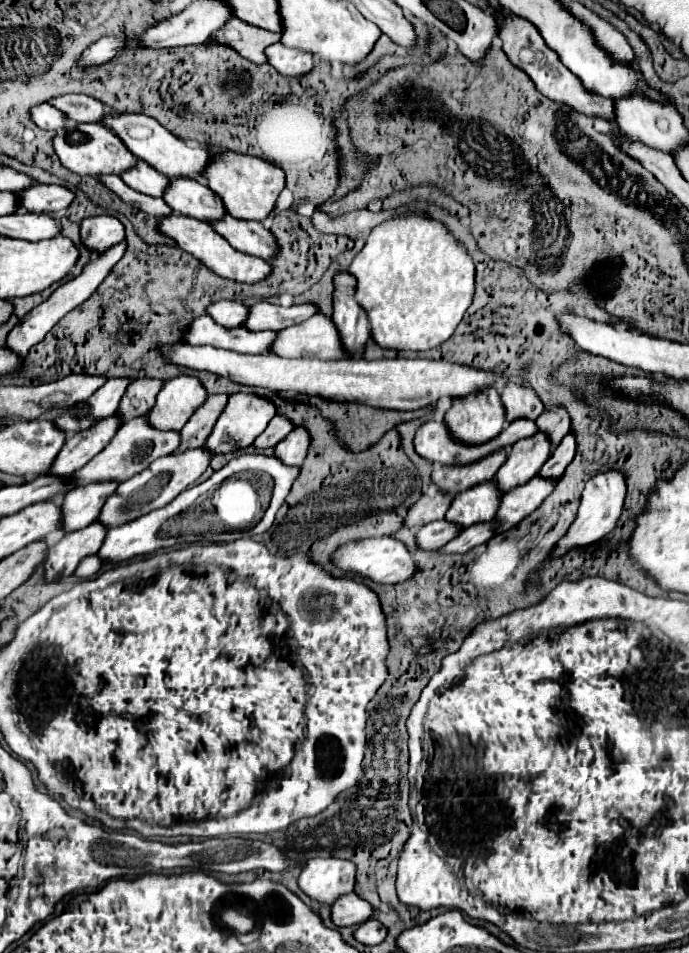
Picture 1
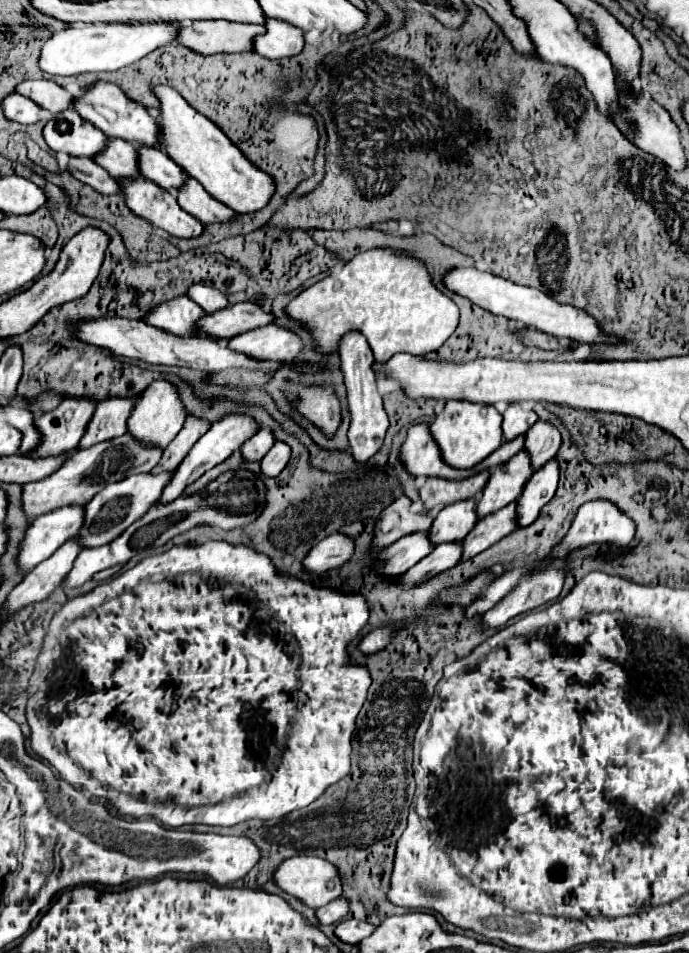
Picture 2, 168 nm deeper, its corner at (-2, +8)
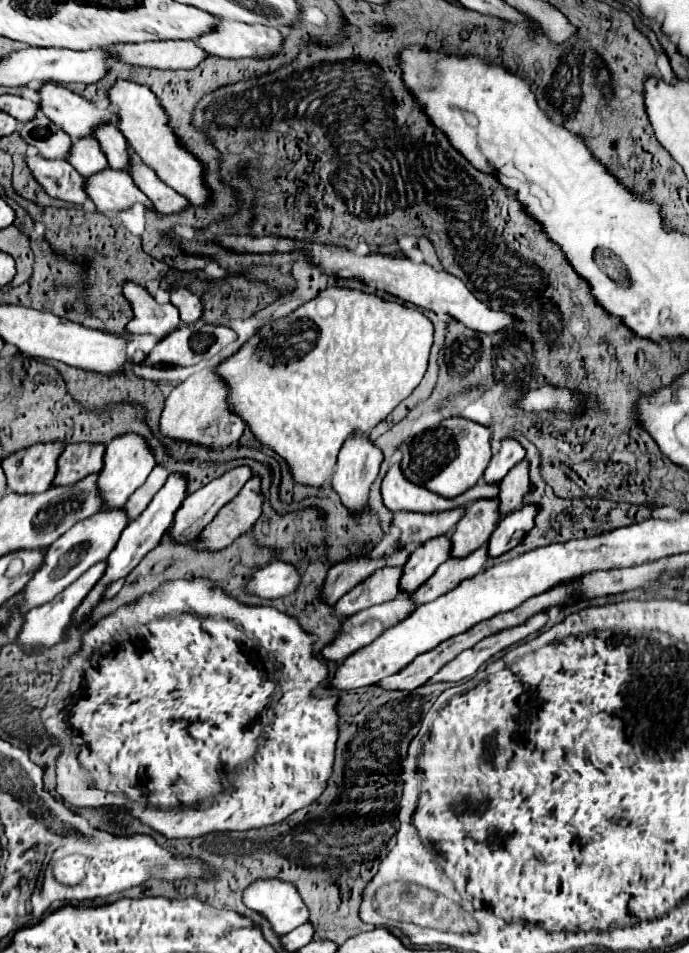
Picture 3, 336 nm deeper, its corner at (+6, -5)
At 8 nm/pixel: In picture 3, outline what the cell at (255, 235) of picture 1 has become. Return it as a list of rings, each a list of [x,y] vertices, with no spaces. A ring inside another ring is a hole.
[[[132,152],[132,178],[136,182],[136,186],[152,200],[154,208],[162,214],[178,214],[184,212],[186,208],[190,208],[190,202],[180,196],[176,190],[172,190],[170,186],[166,186],[154,172],[152,168],[148,168],[134,152]]]

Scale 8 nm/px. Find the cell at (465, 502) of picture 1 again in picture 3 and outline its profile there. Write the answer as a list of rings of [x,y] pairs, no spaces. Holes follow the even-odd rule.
[[[436,536],[418,546],[404,566],[404,578],[400,580],[400,588],[418,590],[436,572],[436,568],[450,558],[450,552],[452,542],[448,536]]]

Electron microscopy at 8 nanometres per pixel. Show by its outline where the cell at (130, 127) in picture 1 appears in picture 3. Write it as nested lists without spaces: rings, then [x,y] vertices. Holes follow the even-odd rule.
[[[42,84],[40,108],[58,128],[68,132],[72,140],[90,138],[96,128],[118,120],[110,110],[100,110],[90,100],[58,84]]]

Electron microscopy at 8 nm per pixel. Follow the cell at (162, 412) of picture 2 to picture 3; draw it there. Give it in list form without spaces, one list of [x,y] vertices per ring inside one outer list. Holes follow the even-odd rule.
[[[120,434],[116,436],[108,446],[106,446],[106,454],[104,454],[104,468],[100,472],[98,478],[98,486],[100,492],[104,494],[104,508],[112,508],[112,506],[124,506],[128,502],[128,498],[134,494],[136,488],[140,488],[148,474],[152,472],[152,468],[156,466],[154,460],[154,452],[148,444],[148,440],[140,434]]]

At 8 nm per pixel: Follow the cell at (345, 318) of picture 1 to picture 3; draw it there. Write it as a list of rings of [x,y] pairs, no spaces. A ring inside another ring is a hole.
[[[354,432],[344,442],[344,446],[340,448],[340,454],[338,454],[332,486],[338,492],[338,496],[342,498],[342,504],[346,508],[350,508],[352,512],[360,512],[364,508],[364,504],[368,502],[368,496],[370,496],[370,486],[372,486],[374,478],[378,476],[380,464],[382,464],[382,450],[370,440],[368,432]]]

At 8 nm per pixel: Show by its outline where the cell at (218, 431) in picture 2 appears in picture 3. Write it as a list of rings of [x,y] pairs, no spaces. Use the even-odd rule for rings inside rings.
[[[180,472],[170,474],[168,480],[166,480],[166,484],[158,490],[158,494],[156,494],[156,496],[152,498],[152,502],[148,504],[148,508],[146,508],[136,520],[132,520],[132,522],[124,528],[124,532],[122,532],[116,548],[114,548],[112,554],[108,556],[108,568],[106,568],[102,580],[92,588],[92,592],[86,596],[86,600],[80,604],[80,608],[78,608],[78,610],[74,612],[74,616],[72,616],[76,624],[82,622],[82,620],[90,614],[90,610],[100,602],[102,592],[104,592],[104,588],[106,588],[108,582],[118,580],[118,578],[126,578],[128,572],[144,558],[144,554],[148,554],[148,552],[160,542],[160,536],[172,526],[174,514],[176,514],[176,510],[182,506],[182,502],[184,502],[186,496],[188,496],[188,478],[186,478],[184,474],[180,474]]]

